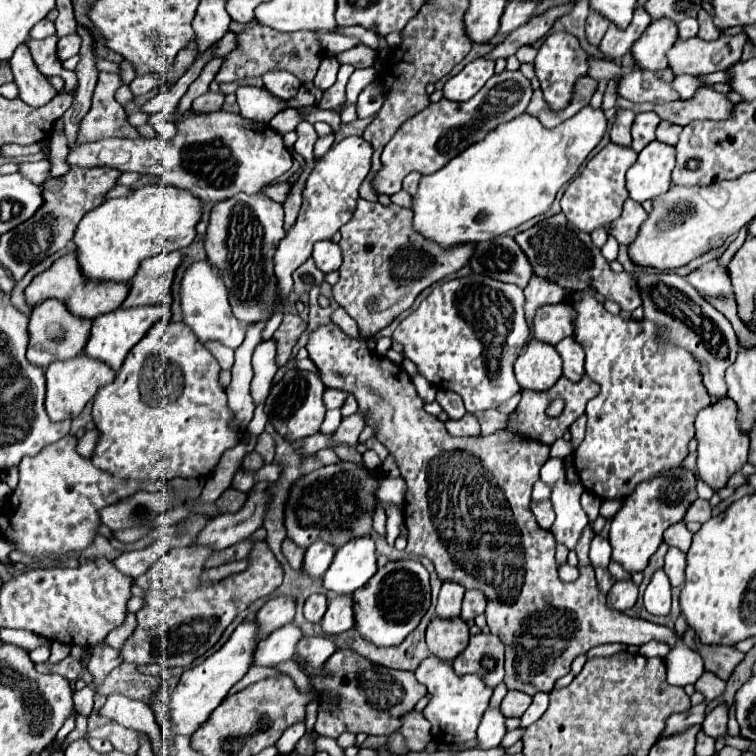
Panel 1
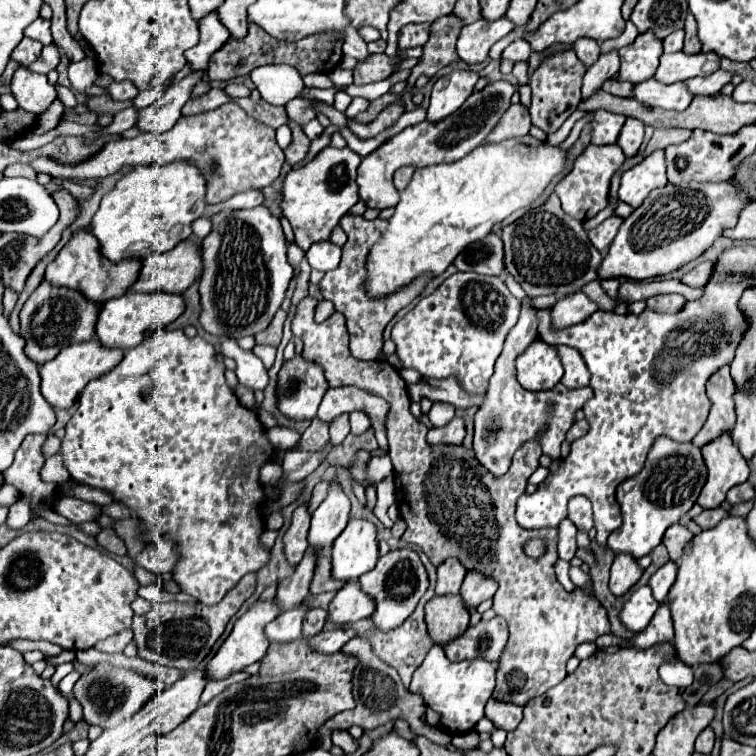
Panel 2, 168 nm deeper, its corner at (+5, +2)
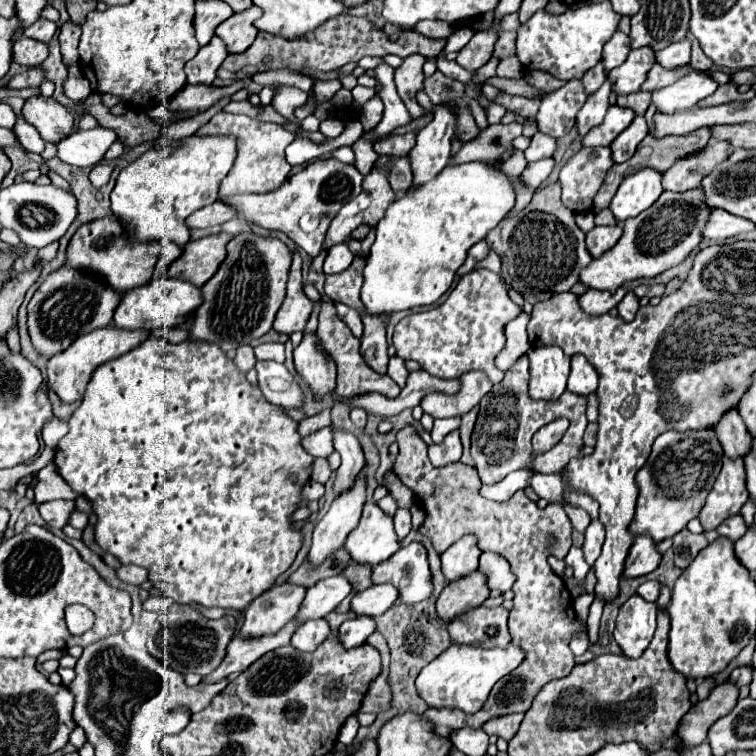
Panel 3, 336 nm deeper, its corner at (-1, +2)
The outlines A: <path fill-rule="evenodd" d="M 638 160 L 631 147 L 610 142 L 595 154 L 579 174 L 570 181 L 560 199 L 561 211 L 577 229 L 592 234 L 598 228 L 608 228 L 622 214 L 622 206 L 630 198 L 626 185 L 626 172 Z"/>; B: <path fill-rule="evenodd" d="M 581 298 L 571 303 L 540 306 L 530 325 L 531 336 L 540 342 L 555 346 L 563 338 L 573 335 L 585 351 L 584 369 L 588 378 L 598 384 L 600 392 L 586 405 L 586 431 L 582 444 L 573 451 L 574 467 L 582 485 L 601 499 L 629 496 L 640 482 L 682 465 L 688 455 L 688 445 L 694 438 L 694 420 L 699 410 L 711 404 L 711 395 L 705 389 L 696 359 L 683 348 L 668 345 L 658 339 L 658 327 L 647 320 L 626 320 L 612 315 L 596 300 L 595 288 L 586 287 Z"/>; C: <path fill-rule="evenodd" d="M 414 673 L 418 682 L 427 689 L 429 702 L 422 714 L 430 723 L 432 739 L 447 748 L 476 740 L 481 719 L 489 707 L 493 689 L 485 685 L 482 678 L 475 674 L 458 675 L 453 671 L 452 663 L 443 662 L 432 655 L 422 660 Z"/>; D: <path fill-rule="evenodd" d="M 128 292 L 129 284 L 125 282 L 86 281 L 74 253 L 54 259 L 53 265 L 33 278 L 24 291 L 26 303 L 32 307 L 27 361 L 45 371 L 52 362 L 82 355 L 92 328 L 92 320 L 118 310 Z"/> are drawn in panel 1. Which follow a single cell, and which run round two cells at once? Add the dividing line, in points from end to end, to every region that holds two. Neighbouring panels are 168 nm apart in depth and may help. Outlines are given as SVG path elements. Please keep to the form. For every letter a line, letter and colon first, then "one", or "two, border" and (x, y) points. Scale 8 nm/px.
A: one
B: two, border (571, 302), (571, 307), (575, 312), (572, 322), (573, 334)
C: one
D: two, border (32, 307), (45, 299), (58, 299), (74, 315), (91, 321)

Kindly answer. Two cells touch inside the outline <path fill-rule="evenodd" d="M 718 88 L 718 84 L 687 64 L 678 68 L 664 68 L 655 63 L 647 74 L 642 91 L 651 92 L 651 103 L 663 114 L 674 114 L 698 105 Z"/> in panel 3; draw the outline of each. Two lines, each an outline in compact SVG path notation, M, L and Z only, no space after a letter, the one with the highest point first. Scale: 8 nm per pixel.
M655 63L647 74L646 82L642 84L642 91L653 92L655 89L664 88L674 84L678 79L695 72L692 65L687 64L678 68L664 68L660 63Z
M695 71L690 75L678 79L674 84L651 92L651 103L663 114L674 114L698 105L698 102L707 98L718 88L718 84L703 74Z

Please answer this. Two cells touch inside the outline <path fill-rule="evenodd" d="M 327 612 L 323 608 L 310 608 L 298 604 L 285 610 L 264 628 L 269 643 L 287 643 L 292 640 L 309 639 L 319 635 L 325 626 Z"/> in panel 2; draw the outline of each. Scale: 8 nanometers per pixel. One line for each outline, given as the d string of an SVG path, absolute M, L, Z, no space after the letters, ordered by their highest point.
M306 604L285 610L264 628L269 643L287 643L302 638L302 624L310 610Z
M310 608L305 615L302 624L302 636L304 639L313 638L319 635L325 626L327 620L327 612L323 608Z

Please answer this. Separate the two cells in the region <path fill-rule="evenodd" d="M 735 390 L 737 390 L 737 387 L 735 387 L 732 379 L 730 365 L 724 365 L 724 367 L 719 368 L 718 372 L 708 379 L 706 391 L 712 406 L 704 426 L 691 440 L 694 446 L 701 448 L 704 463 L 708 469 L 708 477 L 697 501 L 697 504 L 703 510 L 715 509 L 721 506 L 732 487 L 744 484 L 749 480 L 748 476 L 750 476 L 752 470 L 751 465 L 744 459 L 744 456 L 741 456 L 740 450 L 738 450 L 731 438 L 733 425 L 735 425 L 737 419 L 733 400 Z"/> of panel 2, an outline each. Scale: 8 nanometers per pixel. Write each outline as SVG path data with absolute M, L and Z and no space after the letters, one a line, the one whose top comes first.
M724 365L708 379L707 395L712 402L709 415L700 432L691 440L698 448L716 440L722 434L731 435L736 423L735 402L733 396L737 390L732 379L730 365Z
M722 434L701 449L708 477L697 504L703 510L715 509L725 502L732 487L749 480L751 465L733 443L731 435Z

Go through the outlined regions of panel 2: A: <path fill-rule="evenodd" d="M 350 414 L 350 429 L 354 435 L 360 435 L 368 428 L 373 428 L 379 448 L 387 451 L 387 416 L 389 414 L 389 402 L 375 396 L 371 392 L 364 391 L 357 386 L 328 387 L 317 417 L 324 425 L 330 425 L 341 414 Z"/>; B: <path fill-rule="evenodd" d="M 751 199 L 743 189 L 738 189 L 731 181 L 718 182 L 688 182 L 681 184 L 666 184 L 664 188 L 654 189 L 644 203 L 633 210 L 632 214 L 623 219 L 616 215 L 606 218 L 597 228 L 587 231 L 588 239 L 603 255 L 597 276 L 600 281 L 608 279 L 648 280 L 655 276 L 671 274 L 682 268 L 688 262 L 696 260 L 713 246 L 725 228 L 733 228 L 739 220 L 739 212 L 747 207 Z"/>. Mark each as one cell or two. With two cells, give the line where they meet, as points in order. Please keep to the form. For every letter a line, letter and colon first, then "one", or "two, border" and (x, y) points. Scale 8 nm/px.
A: two, border (349, 413), (355, 410), (363, 411), (371, 427)
B: two, border (623, 219), (614, 237), (605, 255)

